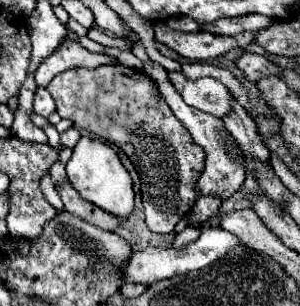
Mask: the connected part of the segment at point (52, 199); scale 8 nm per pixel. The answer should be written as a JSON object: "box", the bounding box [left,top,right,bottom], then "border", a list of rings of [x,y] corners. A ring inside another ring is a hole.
{"box":[41,173,63,211],"border":[[[47,173],[45,177],[43,177],[43,181],[41,181],[41,191],[43,191],[43,195],[45,195],[45,199],[57,209],[57,211],[63,211],[63,203],[61,203],[61,197],[55,193],[55,185],[53,185],[53,179],[51,179],[51,175]]]}

